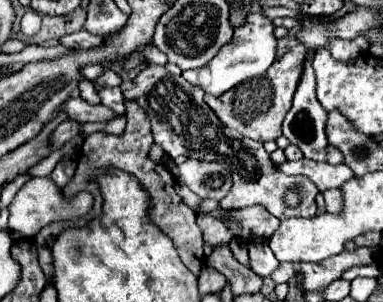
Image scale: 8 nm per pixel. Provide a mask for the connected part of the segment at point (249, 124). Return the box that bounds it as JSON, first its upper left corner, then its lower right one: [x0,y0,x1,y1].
[204,46,308,142]

